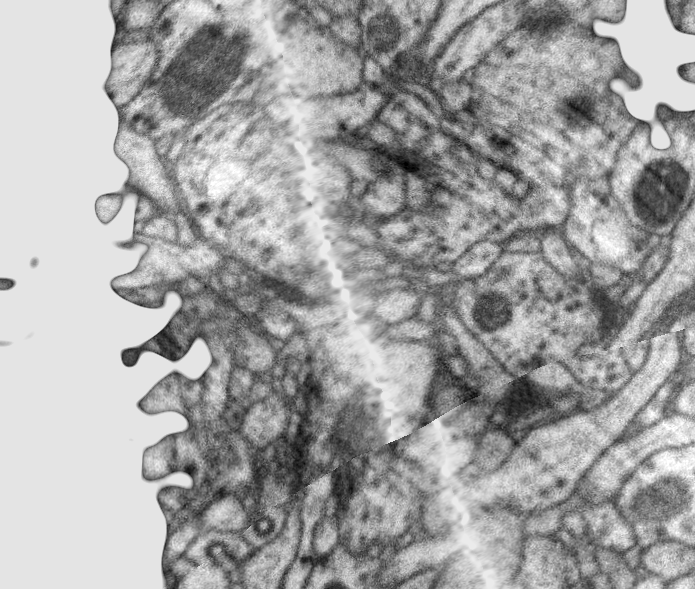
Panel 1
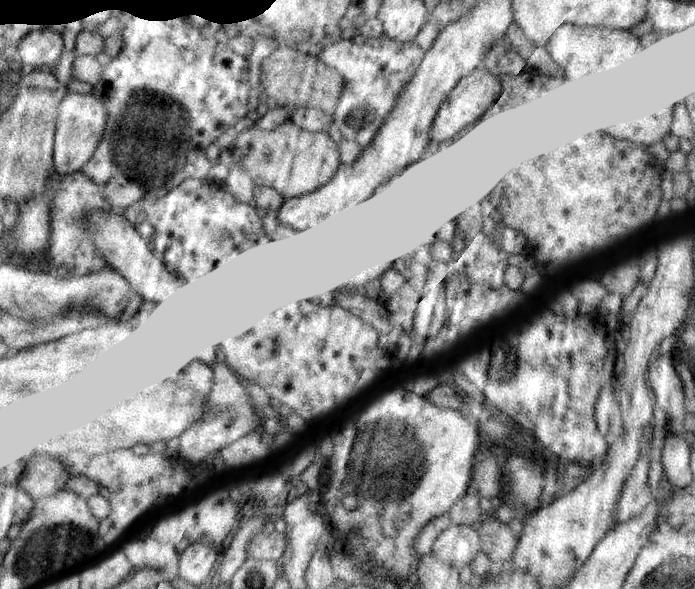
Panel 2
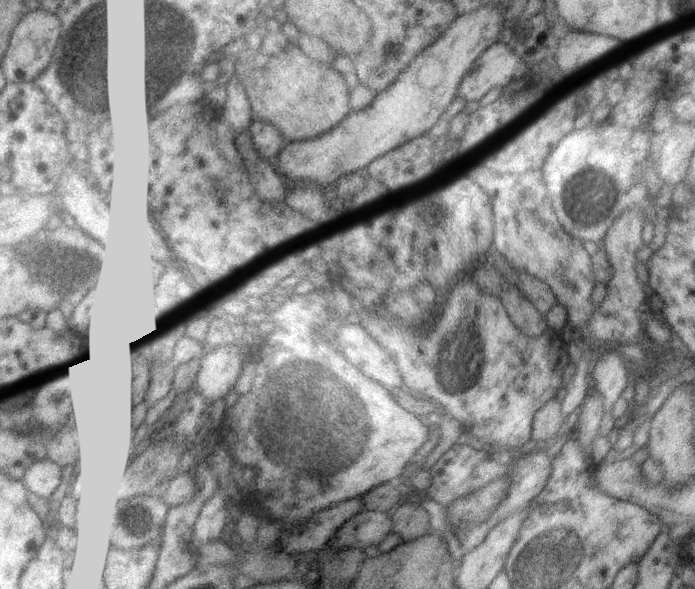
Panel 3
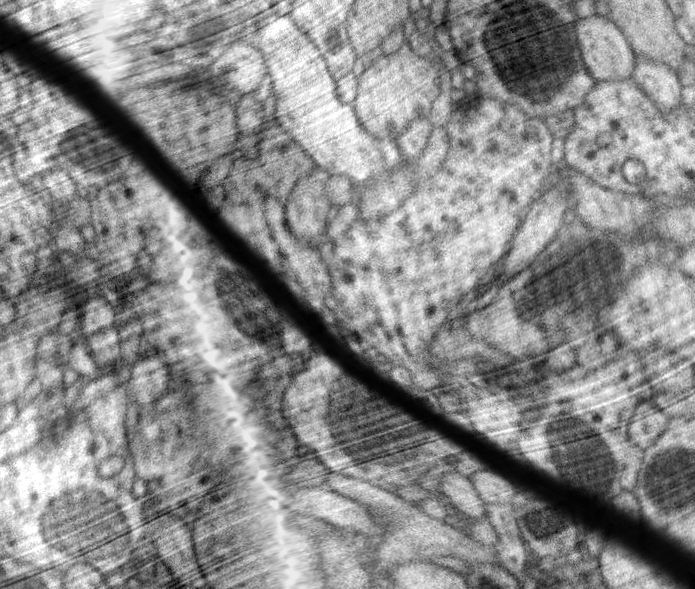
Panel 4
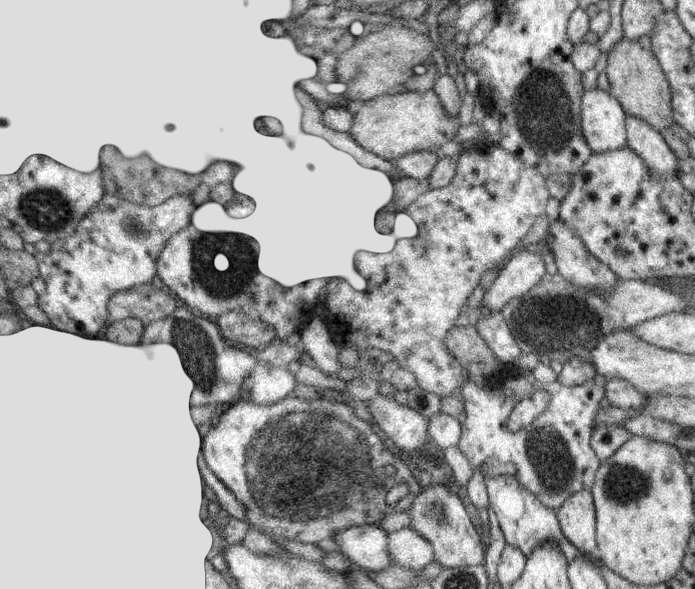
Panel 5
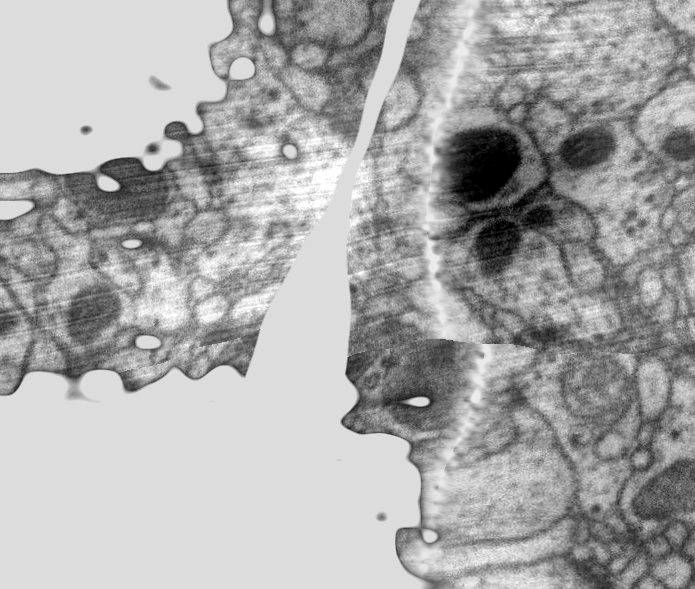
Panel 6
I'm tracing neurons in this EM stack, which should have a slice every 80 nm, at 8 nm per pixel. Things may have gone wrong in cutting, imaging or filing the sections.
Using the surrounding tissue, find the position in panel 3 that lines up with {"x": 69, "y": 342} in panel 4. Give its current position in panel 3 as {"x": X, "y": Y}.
{"x": 628, "y": 394}

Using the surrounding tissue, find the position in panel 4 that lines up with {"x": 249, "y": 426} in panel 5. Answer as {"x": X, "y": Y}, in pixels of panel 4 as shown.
{"x": 324, "y": 374}

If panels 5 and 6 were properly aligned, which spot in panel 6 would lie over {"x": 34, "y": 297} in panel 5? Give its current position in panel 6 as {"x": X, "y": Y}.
{"x": 671, "y": 234}

